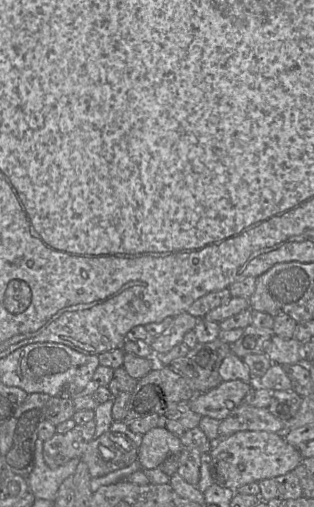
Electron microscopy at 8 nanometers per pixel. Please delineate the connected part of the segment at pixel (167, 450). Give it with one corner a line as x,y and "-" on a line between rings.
155,427
143,435
138,447
138,463
145,469
155,469
170,456
180,454
181,438
165,428

